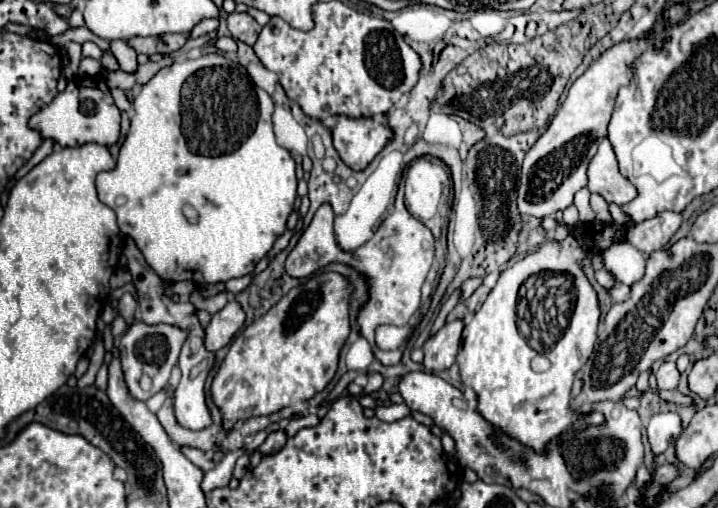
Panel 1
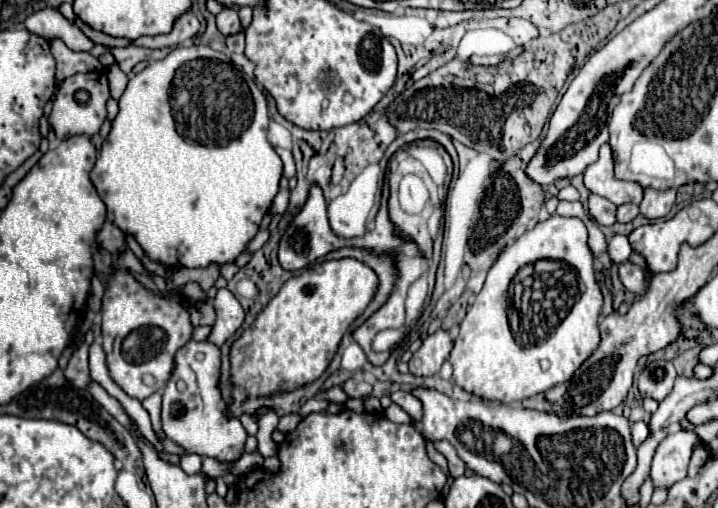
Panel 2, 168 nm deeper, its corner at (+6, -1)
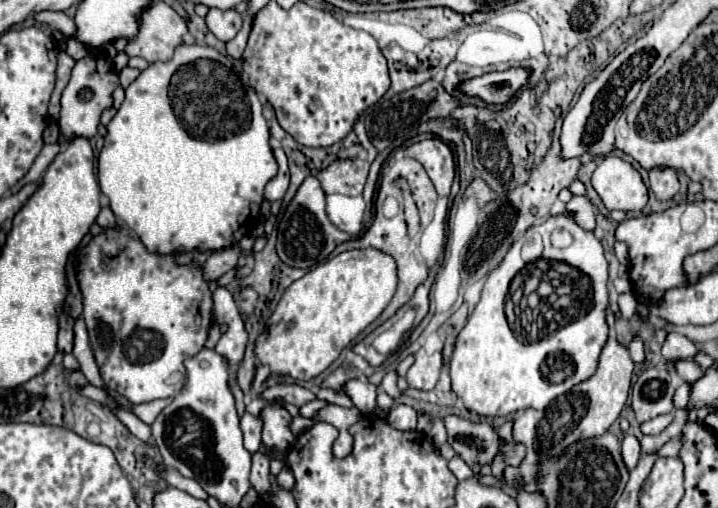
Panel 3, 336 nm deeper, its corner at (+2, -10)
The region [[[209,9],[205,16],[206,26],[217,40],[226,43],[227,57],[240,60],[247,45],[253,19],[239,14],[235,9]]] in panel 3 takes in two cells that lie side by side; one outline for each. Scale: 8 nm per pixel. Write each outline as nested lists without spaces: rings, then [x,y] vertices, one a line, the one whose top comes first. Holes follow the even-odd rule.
[[[209,8],[205,16],[206,26],[212,34],[224,43],[229,42],[238,34],[243,25],[243,15],[235,9],[219,10],[219,8]]]
[[[243,15],[243,25],[240,28],[238,34],[232,38],[225,45],[227,51],[227,57],[232,57],[234,59],[241,59],[243,56],[243,52],[246,48],[248,37],[250,35],[250,31],[252,29],[253,19],[250,19],[248,15]]]

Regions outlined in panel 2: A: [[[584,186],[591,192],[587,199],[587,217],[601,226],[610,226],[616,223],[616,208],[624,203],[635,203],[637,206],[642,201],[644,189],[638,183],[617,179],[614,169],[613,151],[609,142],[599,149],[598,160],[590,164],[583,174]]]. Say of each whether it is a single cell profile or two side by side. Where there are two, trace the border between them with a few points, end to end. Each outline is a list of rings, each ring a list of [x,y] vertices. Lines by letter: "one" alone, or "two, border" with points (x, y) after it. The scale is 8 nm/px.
A: two, border (591, 193), (599, 194), (617, 205)

